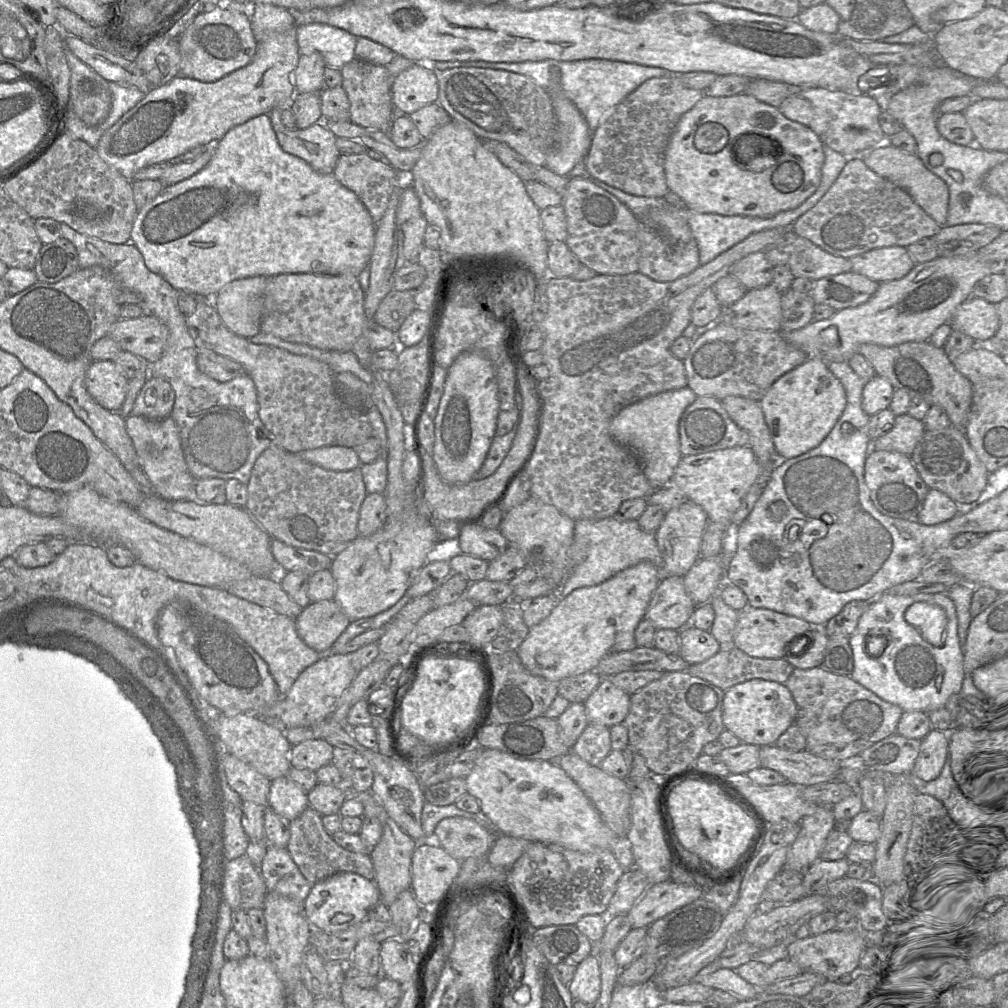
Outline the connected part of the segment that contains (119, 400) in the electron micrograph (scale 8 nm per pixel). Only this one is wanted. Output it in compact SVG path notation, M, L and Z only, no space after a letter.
M112 360L92 361L86 372L86 388L103 408L119 412L127 393L128 378Z

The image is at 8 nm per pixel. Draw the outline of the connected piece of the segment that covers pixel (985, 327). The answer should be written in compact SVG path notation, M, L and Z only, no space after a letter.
M970 297L955 310L949 323L953 330L959 330L974 340L987 340L996 334L1000 320L995 304Z

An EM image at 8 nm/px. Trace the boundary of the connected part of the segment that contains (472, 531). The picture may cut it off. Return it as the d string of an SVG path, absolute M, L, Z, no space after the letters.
M481 524L462 526L458 540L463 554L488 562L504 553L508 546L500 529L487 529Z

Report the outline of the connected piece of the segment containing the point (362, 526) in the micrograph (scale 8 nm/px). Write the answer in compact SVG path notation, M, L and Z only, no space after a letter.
M367 493L359 511L358 536L367 537L379 531L387 519L384 494Z

